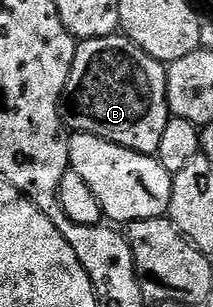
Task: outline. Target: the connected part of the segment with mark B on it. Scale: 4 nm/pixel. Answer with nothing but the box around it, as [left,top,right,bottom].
[59,34,172,156]

